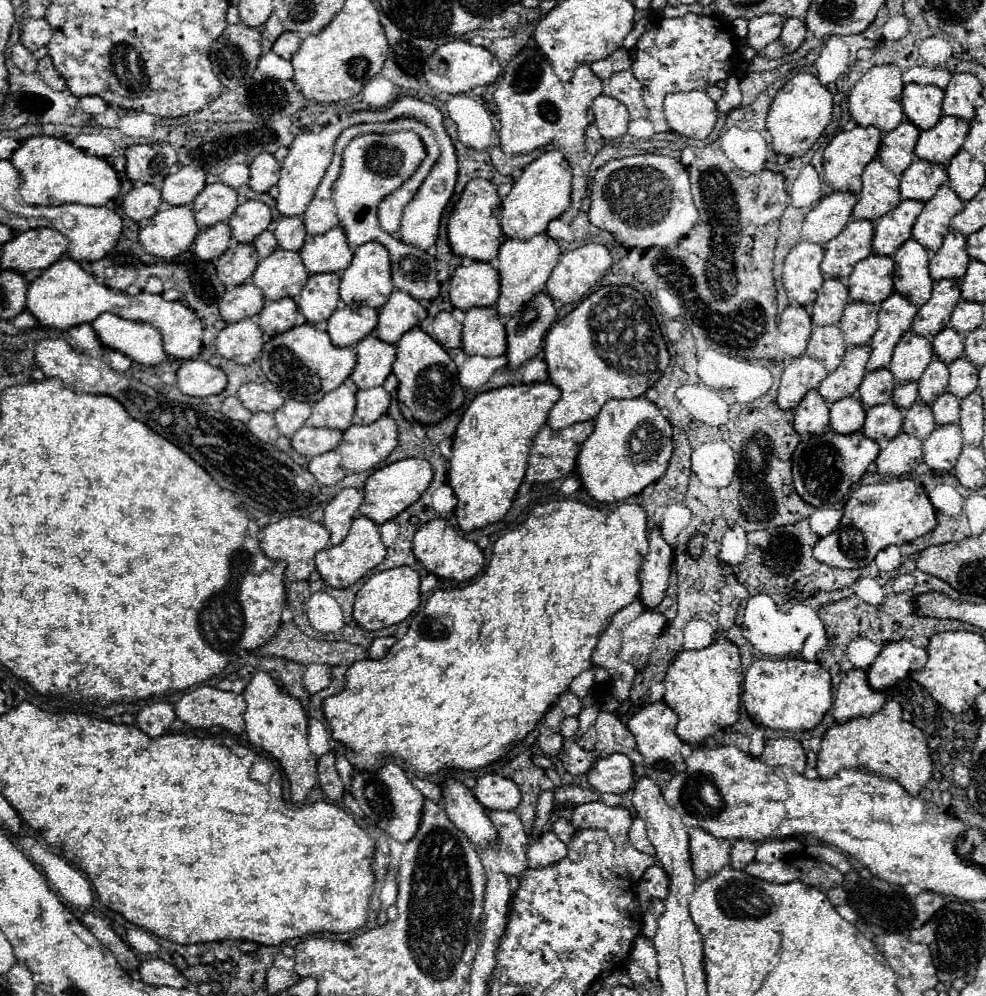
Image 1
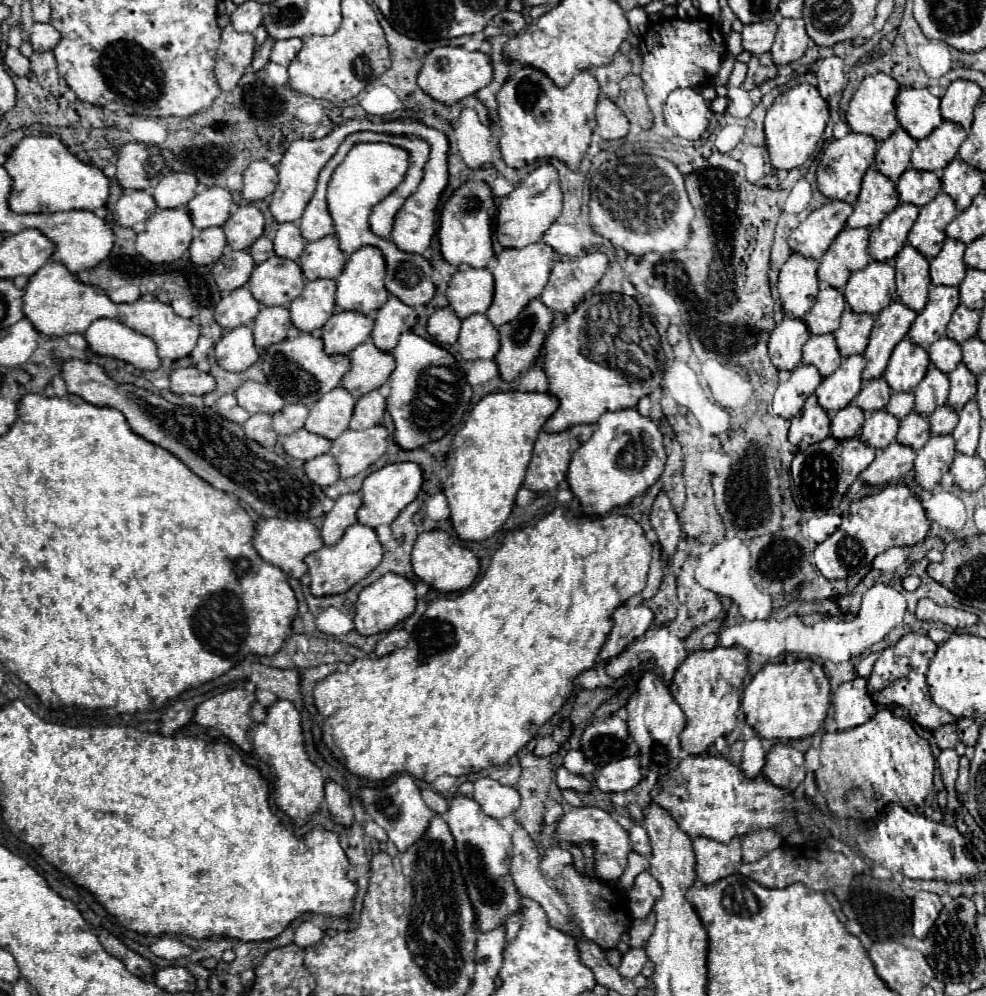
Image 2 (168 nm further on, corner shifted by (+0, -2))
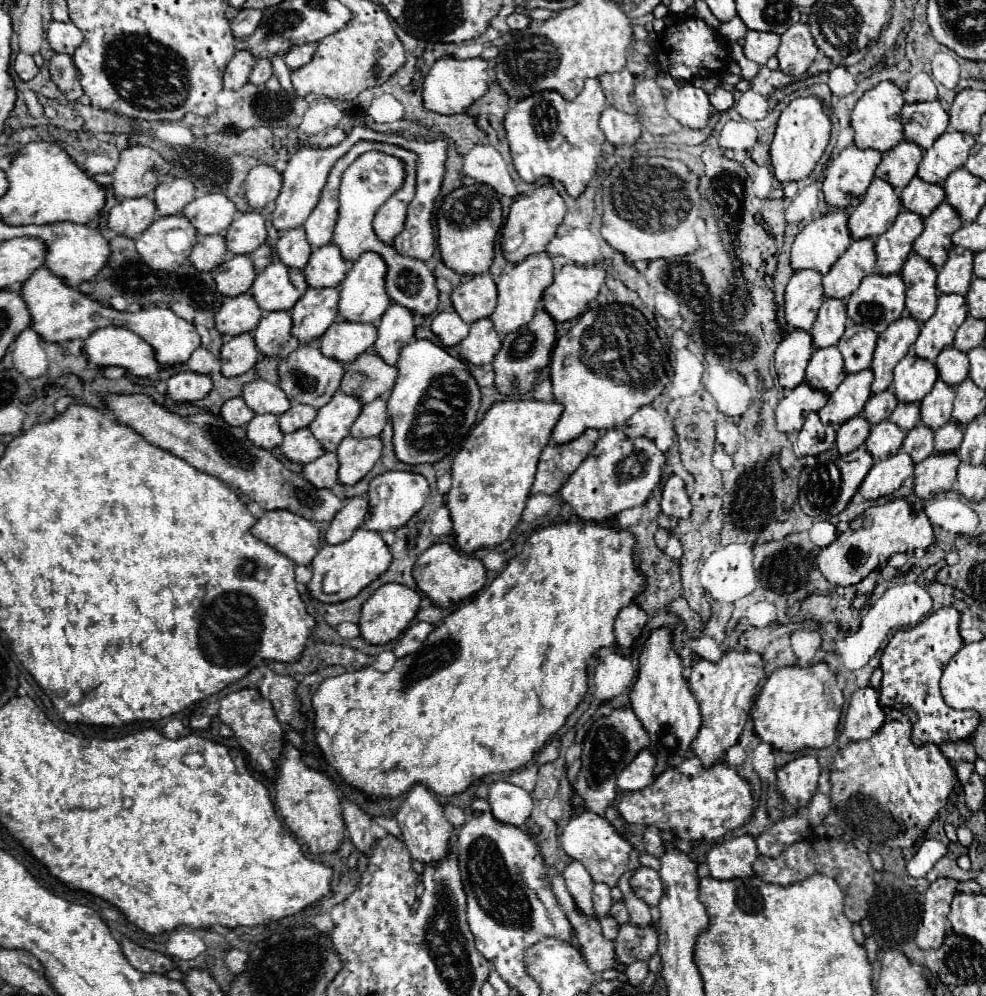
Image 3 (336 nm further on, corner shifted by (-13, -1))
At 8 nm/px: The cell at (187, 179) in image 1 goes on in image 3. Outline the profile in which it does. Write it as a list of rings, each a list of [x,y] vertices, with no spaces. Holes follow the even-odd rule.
[[[166,179],[154,189],[154,203],[160,215],[178,215],[196,195],[196,187],[186,179]]]

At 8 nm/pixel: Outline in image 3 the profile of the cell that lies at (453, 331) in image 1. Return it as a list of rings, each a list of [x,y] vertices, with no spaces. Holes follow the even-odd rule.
[[[442,311],[432,321],[432,333],[444,347],[458,345],[468,335],[468,331],[470,325],[466,325],[456,311]]]

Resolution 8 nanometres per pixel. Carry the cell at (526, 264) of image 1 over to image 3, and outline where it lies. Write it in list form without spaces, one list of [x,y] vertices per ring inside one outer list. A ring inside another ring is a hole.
[[[536,253],[526,257],[522,263],[508,267],[498,281],[498,305],[494,313],[490,315],[490,321],[494,323],[494,329],[502,335],[512,333],[520,329],[522,325],[528,325],[534,317],[534,311],[542,299],[542,293],[546,287],[554,281],[554,265],[552,259],[546,253]]]

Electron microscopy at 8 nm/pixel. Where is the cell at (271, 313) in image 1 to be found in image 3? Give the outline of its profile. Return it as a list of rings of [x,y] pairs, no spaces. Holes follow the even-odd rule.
[[[274,311],[274,313],[264,313],[256,331],[254,331],[254,341],[264,357],[276,357],[278,351],[290,341],[290,327],[292,319],[290,313],[286,311]]]

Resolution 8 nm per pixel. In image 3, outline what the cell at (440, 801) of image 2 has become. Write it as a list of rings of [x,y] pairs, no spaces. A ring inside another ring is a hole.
[[[446,805],[446,807],[444,807],[444,815],[446,815],[446,819],[448,819],[456,829],[466,821],[464,811],[458,809],[458,807],[454,807],[454,805]]]

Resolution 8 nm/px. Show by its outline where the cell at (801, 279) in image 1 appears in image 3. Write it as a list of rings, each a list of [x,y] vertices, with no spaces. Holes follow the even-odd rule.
[[[814,269],[796,271],[786,287],[784,317],[792,329],[810,331],[822,305],[822,275]]]

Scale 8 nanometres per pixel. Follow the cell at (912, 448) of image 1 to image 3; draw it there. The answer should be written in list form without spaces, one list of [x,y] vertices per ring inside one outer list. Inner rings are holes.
[[[900,451],[894,457],[876,461],[860,485],[864,499],[878,499],[894,493],[908,477],[914,475],[912,459]]]

